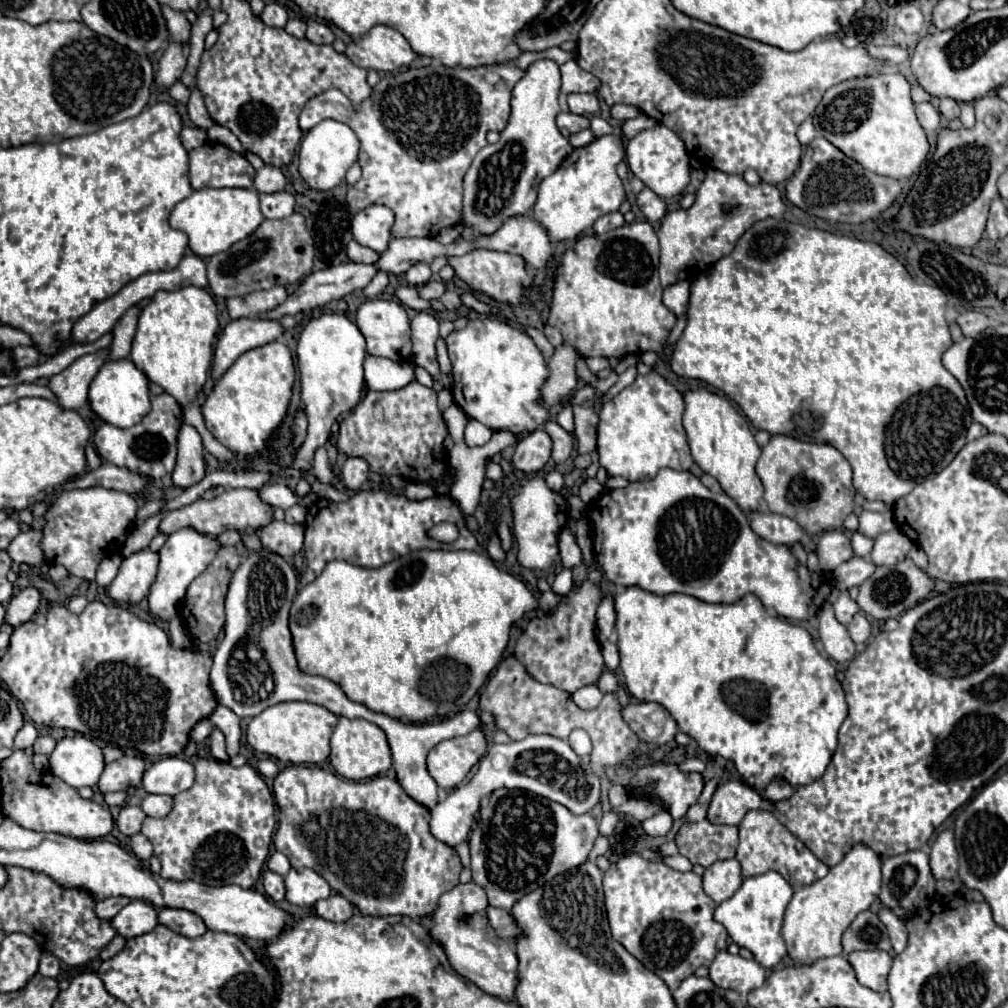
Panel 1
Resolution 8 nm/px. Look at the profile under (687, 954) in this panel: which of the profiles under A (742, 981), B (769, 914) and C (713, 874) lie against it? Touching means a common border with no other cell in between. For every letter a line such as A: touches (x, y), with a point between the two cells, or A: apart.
A: touches (716, 955)
B: touches (720, 923)
C: touches (706, 893)

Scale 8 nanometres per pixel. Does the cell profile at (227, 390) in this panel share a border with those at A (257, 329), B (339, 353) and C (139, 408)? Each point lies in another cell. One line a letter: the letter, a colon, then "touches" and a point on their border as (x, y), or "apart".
A: touches (245, 352)
B: touches (294, 362)
C: apart

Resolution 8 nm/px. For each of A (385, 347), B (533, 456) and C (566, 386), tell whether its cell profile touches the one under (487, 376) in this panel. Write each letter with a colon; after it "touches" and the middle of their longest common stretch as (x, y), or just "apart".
A: apart
B: touches (531, 432)
C: touches (542, 385)

